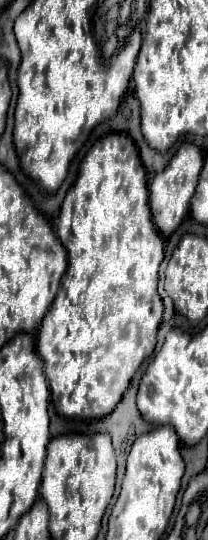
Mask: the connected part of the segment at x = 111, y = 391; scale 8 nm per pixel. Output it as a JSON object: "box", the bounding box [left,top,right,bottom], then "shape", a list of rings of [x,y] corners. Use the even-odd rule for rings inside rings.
{"box":[36,134,164,420],"shape":[[[108,134],[90,148],[80,164],[74,186],[64,198],[56,232],[68,252],[68,270],[38,330],[36,352],[42,356],[56,412],[64,418],[98,420],[116,408],[134,372],[152,354],[164,312],[156,292],[164,242],[150,216],[146,170],[128,134]]]}

